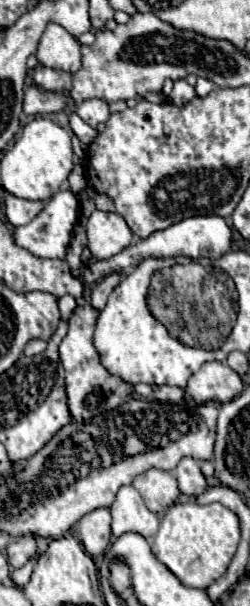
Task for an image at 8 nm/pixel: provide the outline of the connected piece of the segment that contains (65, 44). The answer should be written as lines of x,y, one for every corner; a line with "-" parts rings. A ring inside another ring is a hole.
50,22
40,38
36,58
42,66
76,74
82,68
80,42
62,26

